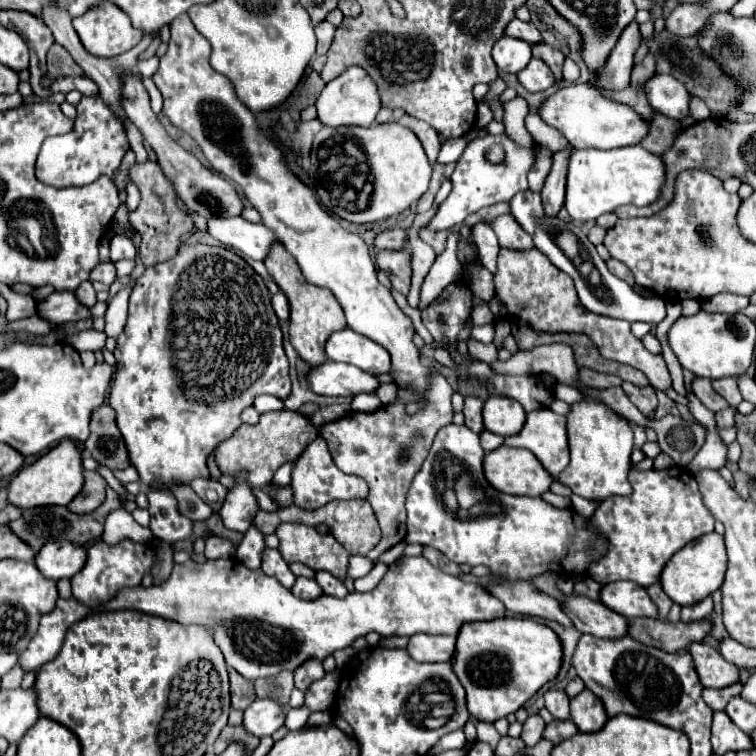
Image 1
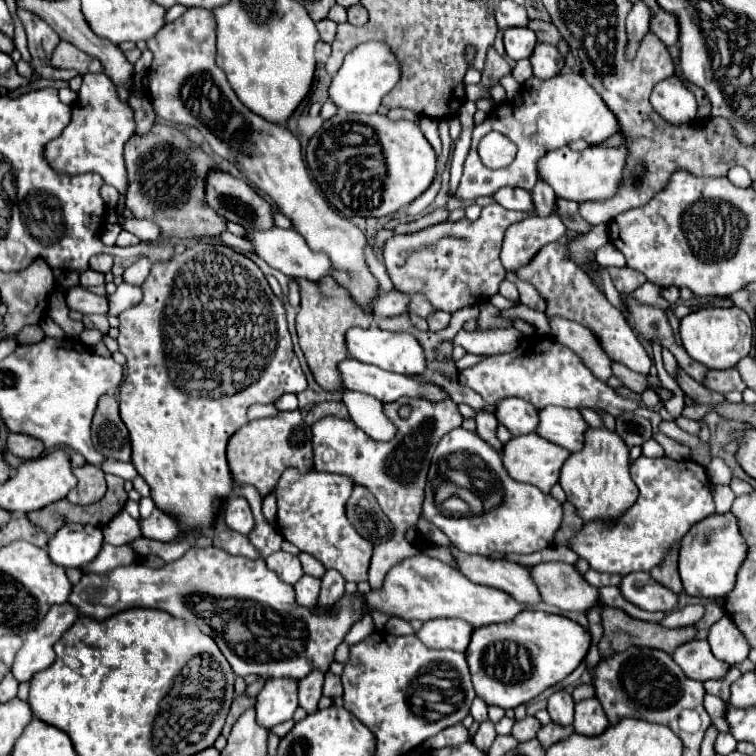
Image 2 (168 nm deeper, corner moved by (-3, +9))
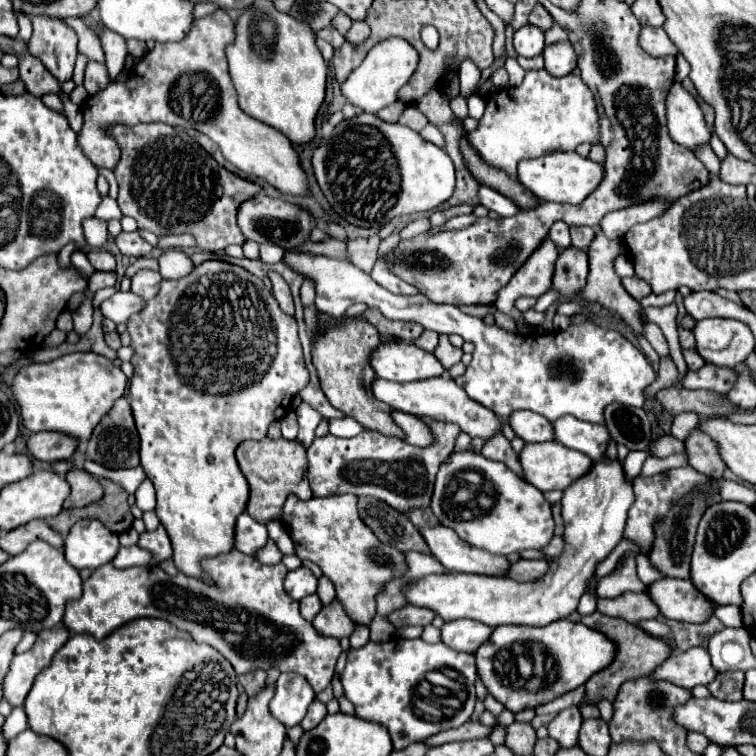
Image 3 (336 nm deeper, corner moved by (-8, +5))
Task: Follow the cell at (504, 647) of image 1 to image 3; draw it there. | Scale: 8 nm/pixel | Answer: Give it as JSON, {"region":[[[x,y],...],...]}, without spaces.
{"region":[[[556,620],[548,626],[496,626],[492,636],[476,650],[476,666],[482,684],[488,694],[492,694],[498,702],[502,702],[510,712],[522,712],[528,708],[536,708],[540,704],[552,702],[554,698],[578,688],[584,684],[594,672],[606,668],[614,656],[614,644],[600,632],[584,626],[582,622]]]}

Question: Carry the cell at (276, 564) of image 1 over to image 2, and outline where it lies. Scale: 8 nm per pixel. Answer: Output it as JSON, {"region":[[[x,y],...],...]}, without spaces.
{"region":[[[275,552],[269,558],[265,558],[269,570],[273,570],[283,582],[287,584],[295,584],[301,576],[303,576],[303,568],[297,556],[287,554],[287,552]]]}

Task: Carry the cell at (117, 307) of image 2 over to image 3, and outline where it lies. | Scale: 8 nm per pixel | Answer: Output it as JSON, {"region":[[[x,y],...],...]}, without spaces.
{"region":[[[140,270],[132,278],[132,292],[138,294],[138,296],[142,296],[142,300],[150,300],[150,298],[154,298],[158,294],[160,280],[162,280],[162,276],[158,272]]]}

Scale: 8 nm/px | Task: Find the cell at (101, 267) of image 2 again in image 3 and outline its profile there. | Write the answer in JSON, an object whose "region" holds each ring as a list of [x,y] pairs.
{"region":[[[88,248],[88,250],[86,250],[86,256],[88,256],[90,264],[94,266],[94,270],[112,272],[112,270],[116,268],[116,260],[114,260],[114,256],[112,256],[108,250],[104,250],[104,248],[100,248],[100,250],[96,250],[96,248]]]}

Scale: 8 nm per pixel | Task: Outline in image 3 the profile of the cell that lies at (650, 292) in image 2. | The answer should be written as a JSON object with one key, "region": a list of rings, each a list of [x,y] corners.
{"region":[[[668,304],[664,308],[646,308],[644,314],[646,314],[646,318],[650,322],[658,324],[660,330],[664,332],[664,336],[668,340],[668,346],[672,350],[672,360],[674,360],[674,364],[678,368],[678,374],[680,374],[680,378],[684,378],[684,372],[688,372],[688,366],[684,364],[680,342],[678,342],[678,328],[676,328],[678,308],[676,308],[676,304]]]}

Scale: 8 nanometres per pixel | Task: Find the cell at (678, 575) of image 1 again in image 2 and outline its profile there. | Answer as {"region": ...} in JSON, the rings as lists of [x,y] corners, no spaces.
{"region":[[[733,512],[711,514],[695,524],[681,540],[679,550],[679,574],[683,588],[689,596],[699,598],[725,598],[735,588],[735,576],[747,556],[747,542],[737,526]]]}

